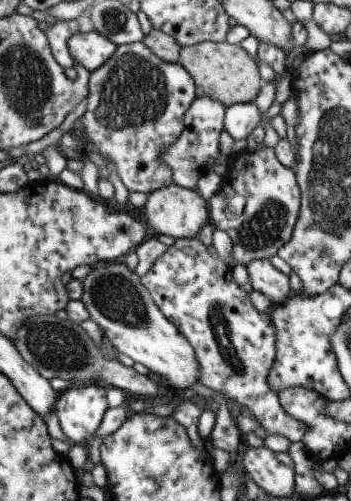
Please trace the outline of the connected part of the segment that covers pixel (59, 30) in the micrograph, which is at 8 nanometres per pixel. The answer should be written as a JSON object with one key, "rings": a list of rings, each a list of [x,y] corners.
{"rings":[[[58,20],[44,31],[48,38],[51,55],[62,68],[72,68],[73,58],[68,50],[68,40],[79,32],[76,20]]]}

